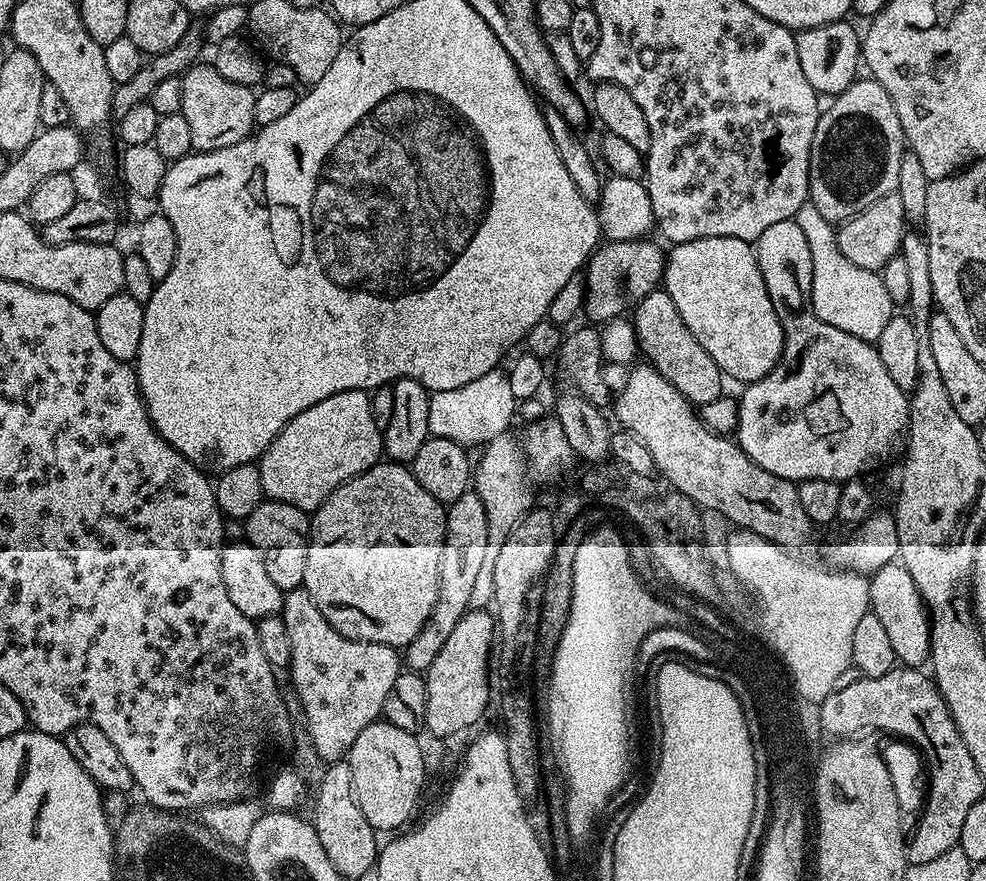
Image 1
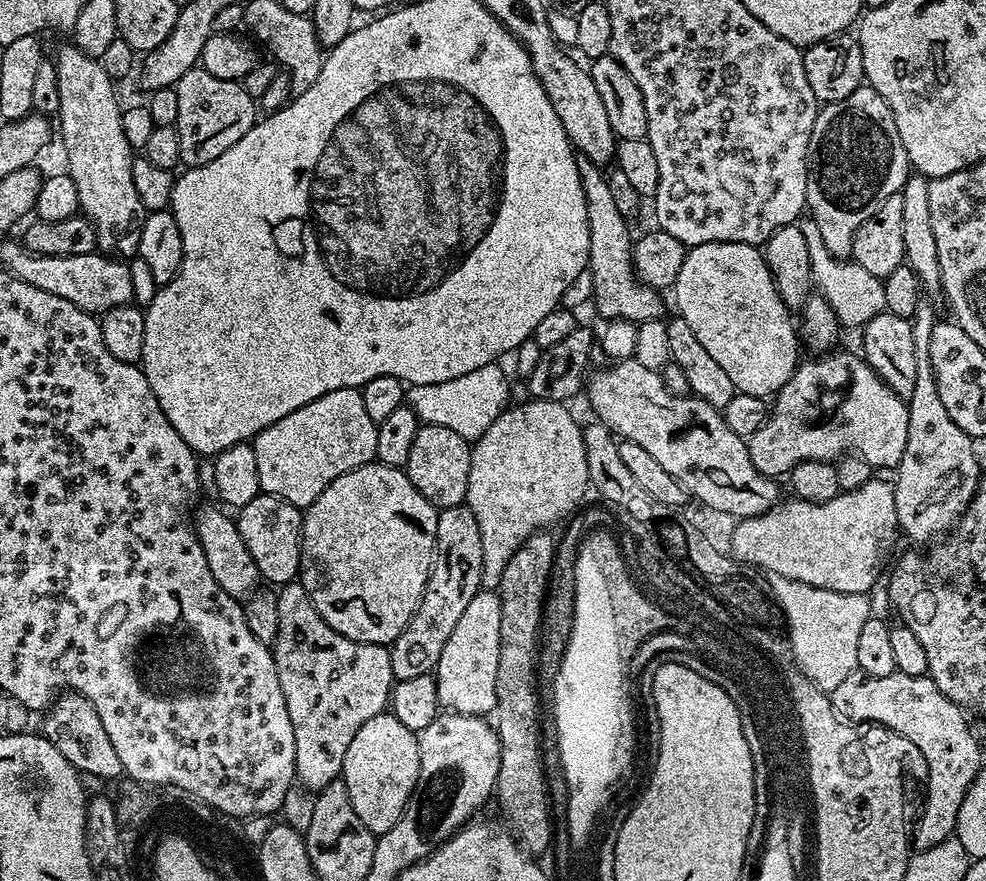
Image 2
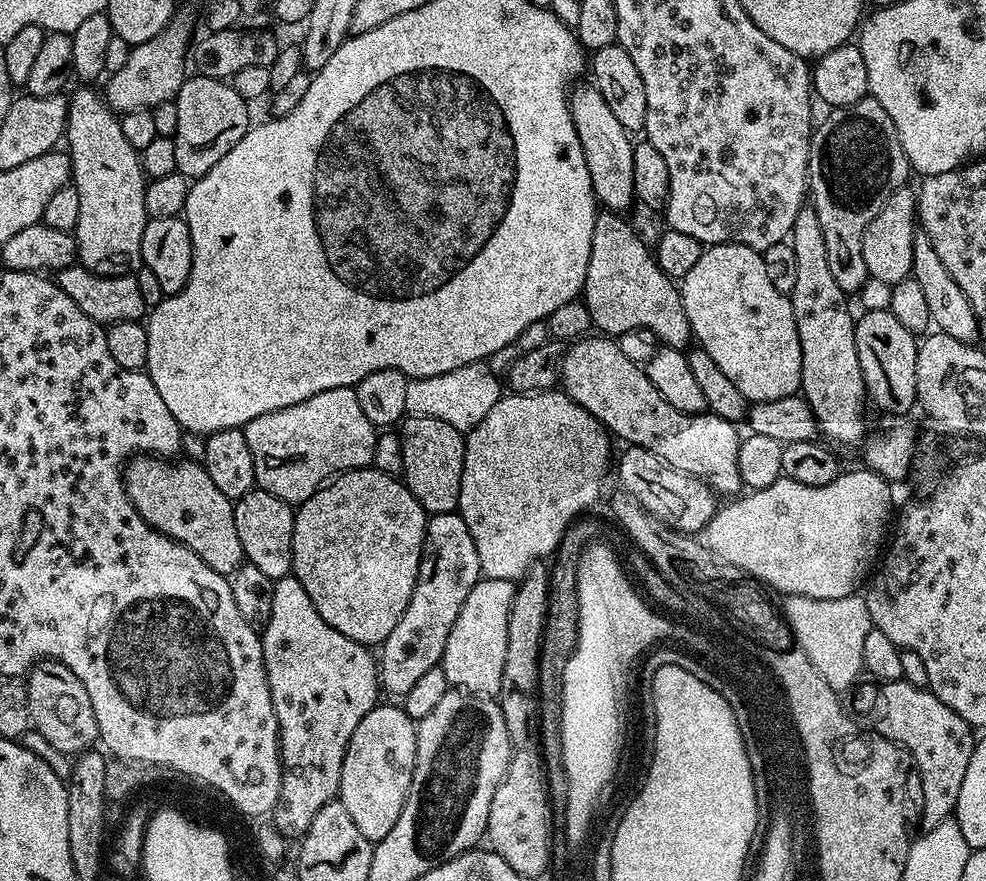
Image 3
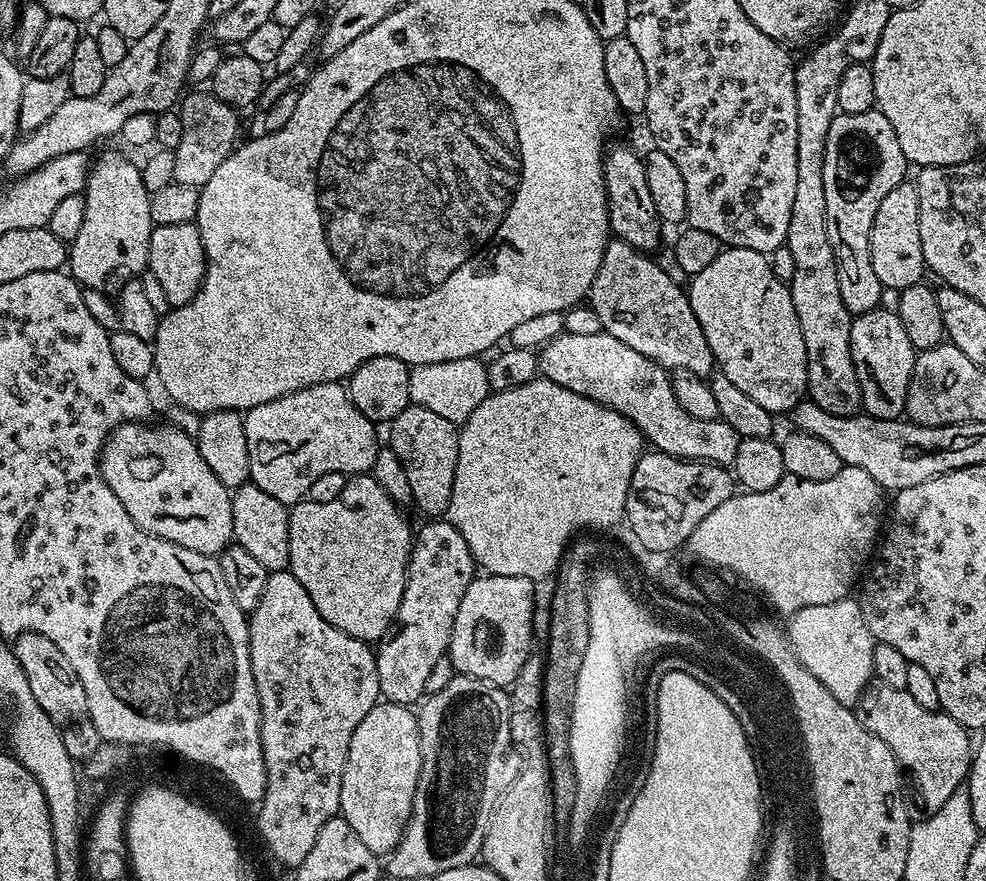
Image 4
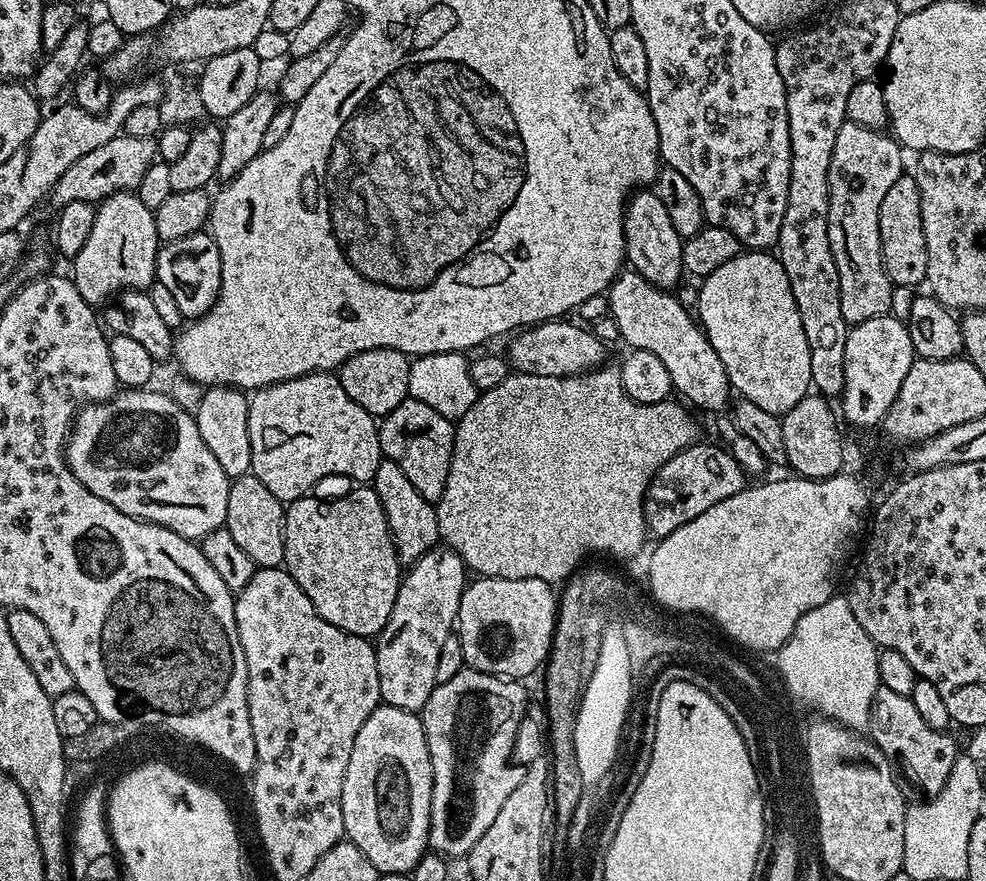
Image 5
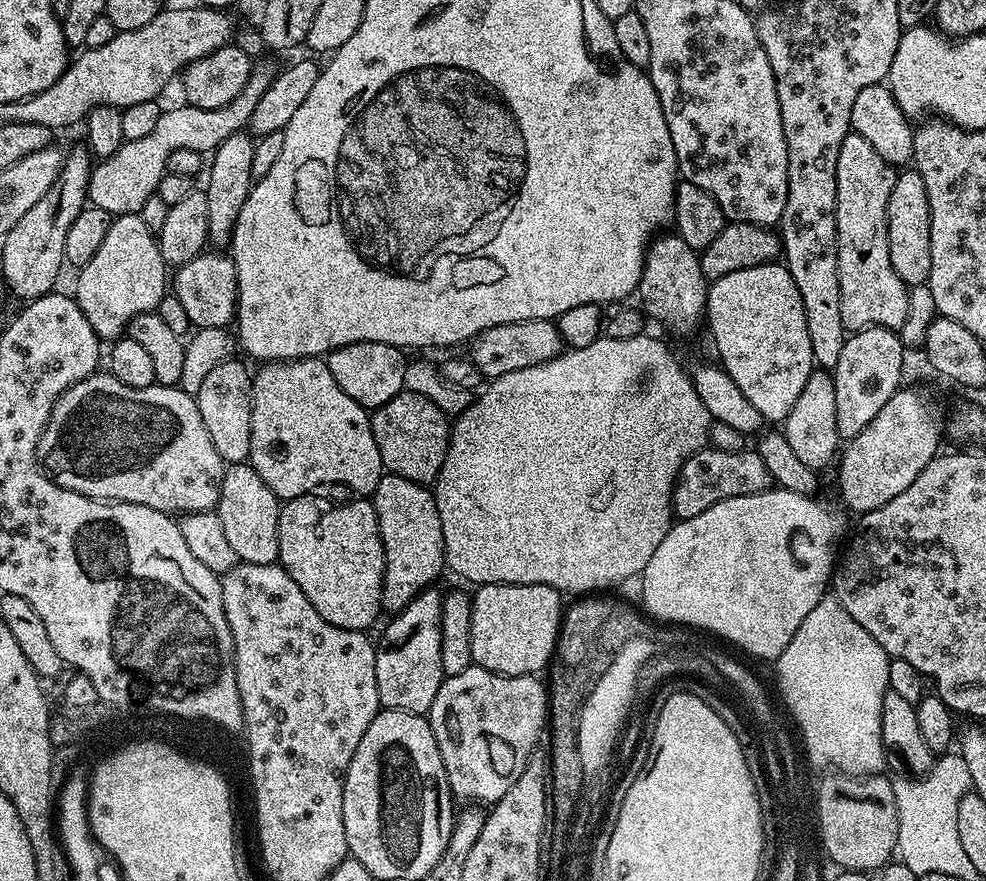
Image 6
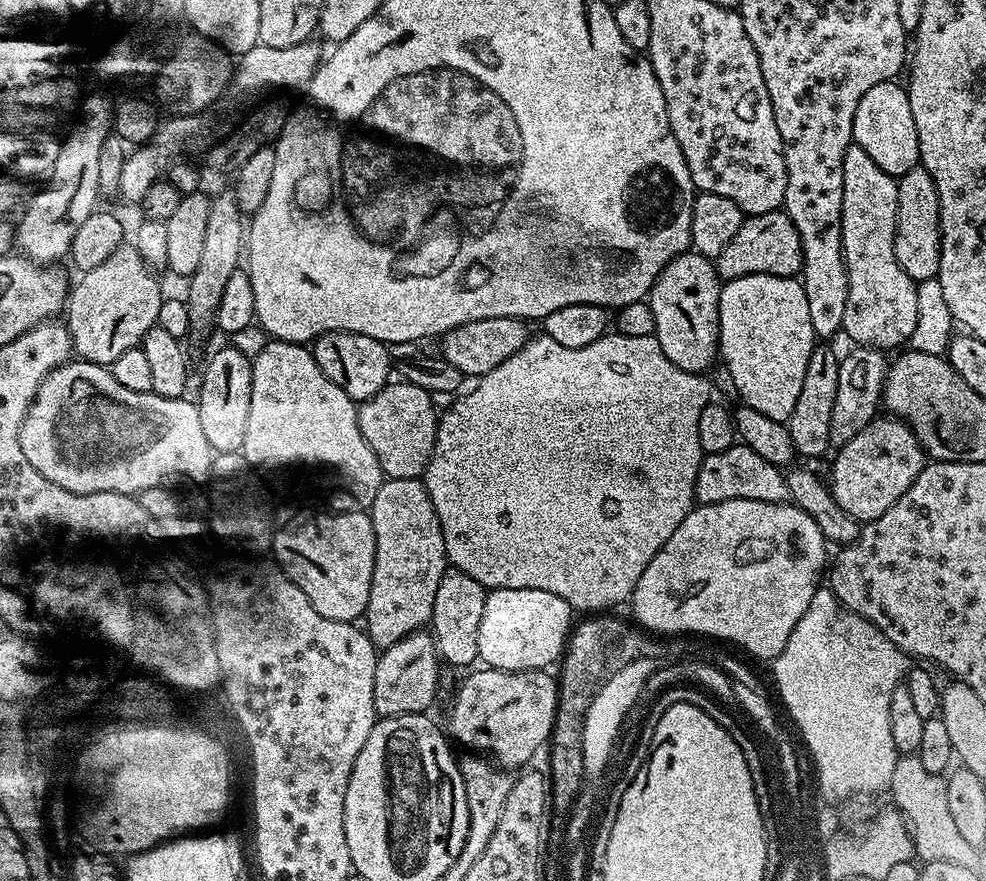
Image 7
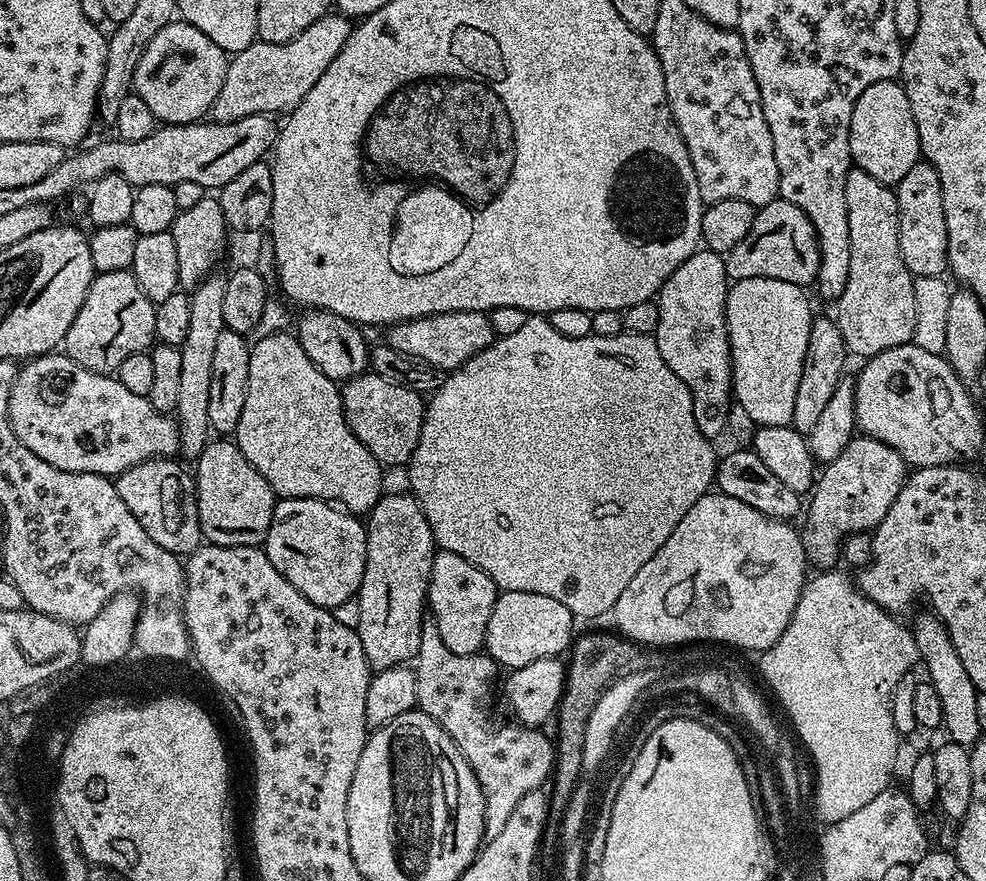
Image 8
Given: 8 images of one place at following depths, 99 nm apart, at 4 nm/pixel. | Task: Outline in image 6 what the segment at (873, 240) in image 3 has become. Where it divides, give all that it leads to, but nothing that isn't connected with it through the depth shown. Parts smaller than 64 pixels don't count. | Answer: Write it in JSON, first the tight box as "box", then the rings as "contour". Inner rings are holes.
{"box":[886,170,930,286],"contour":[[[915,170],[904,171],[897,175],[894,190],[890,190],[890,206],[886,206],[890,266],[894,266],[894,274],[898,274],[904,284],[924,286],[930,278],[930,198],[926,198],[922,174]]]}

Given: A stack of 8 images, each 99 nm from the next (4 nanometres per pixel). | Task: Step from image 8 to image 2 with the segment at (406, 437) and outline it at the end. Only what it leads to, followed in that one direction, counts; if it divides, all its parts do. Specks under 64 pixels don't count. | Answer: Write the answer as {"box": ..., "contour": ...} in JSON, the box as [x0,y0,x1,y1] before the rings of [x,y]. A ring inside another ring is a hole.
{"box":[406,424,472,510],"contour":[[[421,424],[418,434],[414,434],[414,442],[410,445],[410,458],[406,471],[410,482],[437,510],[458,506],[466,501],[466,486],[470,482],[470,458],[472,444],[462,438],[462,434],[454,434],[447,426]]]}

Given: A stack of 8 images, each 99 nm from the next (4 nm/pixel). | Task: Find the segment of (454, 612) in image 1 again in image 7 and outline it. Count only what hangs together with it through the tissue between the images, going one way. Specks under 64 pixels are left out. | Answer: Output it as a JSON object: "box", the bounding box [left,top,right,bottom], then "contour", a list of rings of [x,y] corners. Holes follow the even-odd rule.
{"box":[374,631,442,717],"contour":[[[427,631],[411,632],[394,646],[379,653],[374,670],[374,710],[377,717],[421,714],[436,700],[436,687],[440,684],[442,661],[436,655],[436,641]]]}

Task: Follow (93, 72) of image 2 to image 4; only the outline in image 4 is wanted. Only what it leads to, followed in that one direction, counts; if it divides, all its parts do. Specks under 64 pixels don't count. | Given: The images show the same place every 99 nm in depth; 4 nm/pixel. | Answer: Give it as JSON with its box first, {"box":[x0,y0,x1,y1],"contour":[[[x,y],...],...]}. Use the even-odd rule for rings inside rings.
{"box":[66,152,153,289],"contour":[[[104,152],[100,157],[95,157],[94,163],[91,165],[88,173],[88,184],[85,186],[83,196],[86,198],[86,214],[82,218],[82,230],[78,230],[78,238],[74,238],[70,242],[68,249],[68,263],[66,265],[67,271],[70,273],[73,280],[77,284],[83,286],[85,289],[98,288],[103,289],[104,283],[111,278],[115,272],[128,272],[124,274],[140,274],[147,269],[148,266],[148,255],[150,254],[150,234],[153,230],[152,219],[150,218],[150,202],[152,201],[151,195],[146,190],[146,186],[142,182],[142,174],[140,173],[139,167],[134,163],[131,164],[126,157],[120,152]]]}

